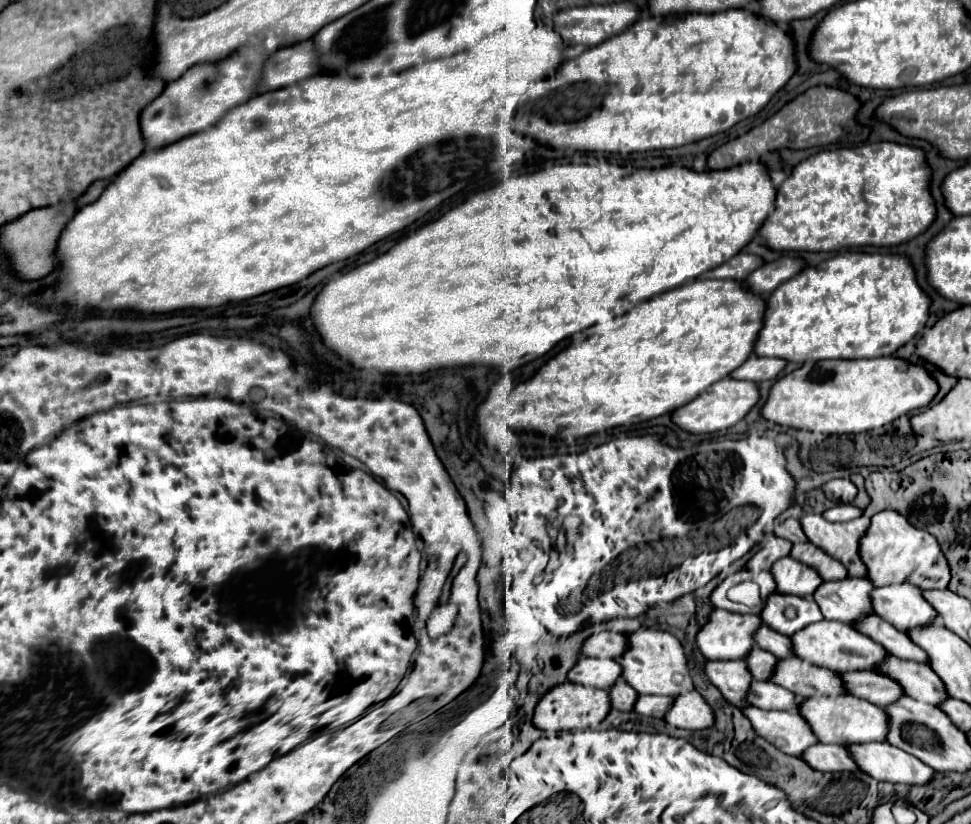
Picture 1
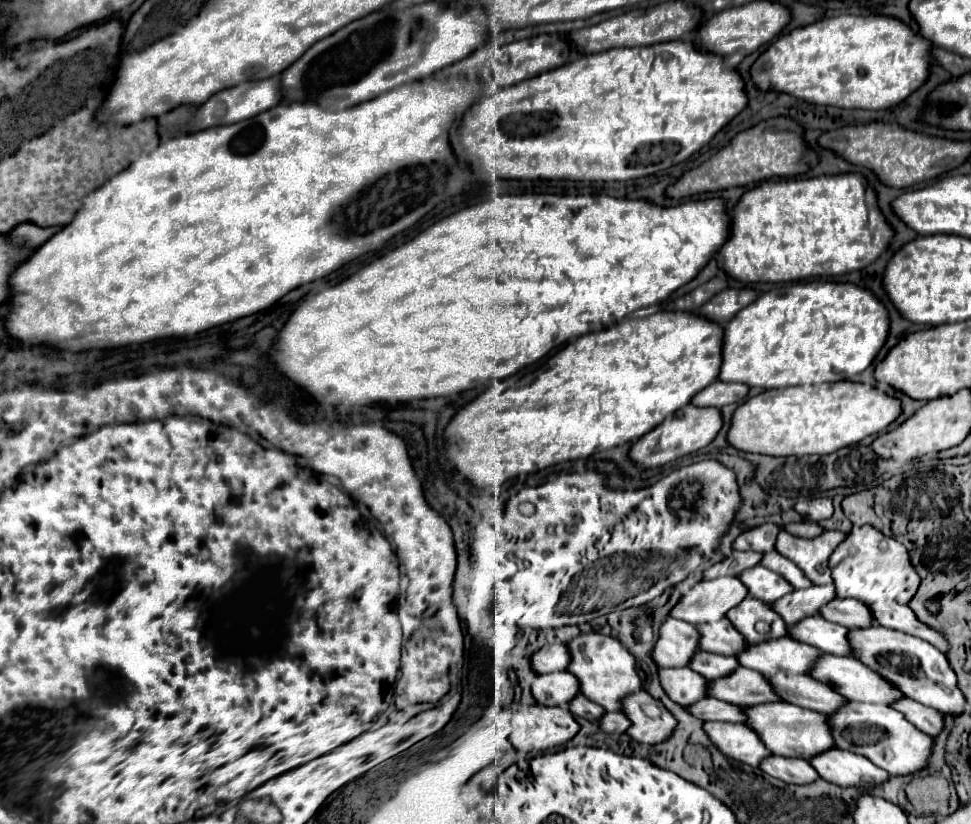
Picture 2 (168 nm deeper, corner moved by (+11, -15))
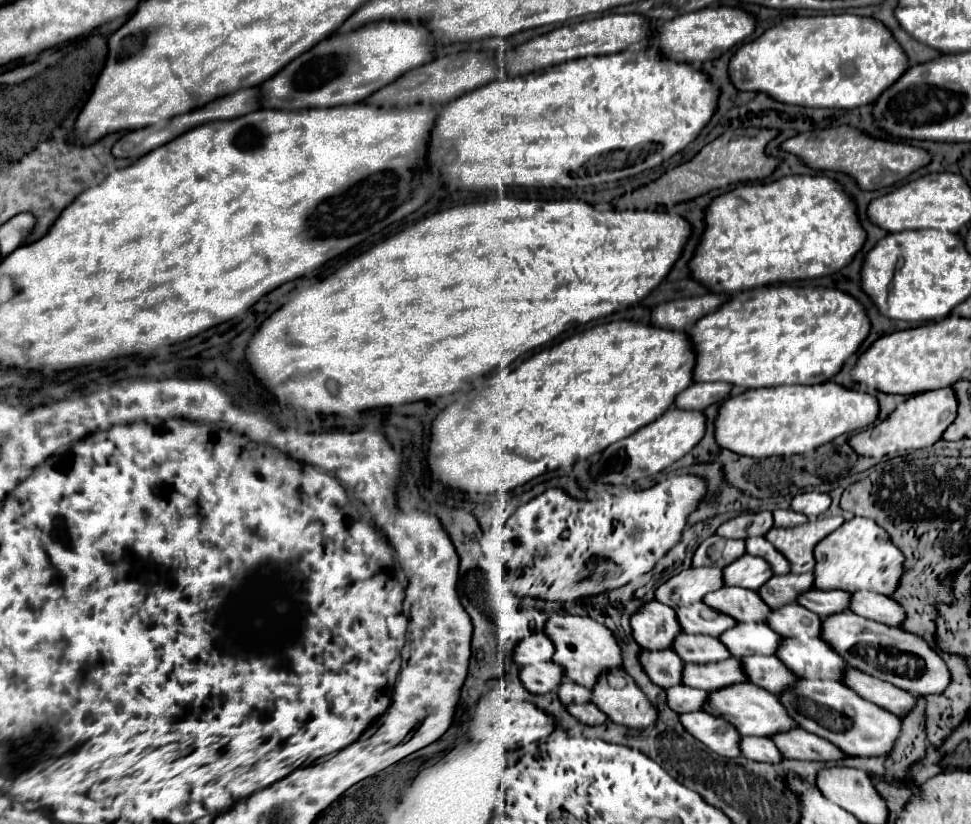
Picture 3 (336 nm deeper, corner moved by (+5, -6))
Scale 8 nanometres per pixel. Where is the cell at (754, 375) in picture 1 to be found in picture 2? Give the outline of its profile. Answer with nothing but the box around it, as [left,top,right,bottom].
[693,380,749,408]

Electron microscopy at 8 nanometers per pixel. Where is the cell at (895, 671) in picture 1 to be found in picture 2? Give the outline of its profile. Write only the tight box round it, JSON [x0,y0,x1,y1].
[813,654,905,706]

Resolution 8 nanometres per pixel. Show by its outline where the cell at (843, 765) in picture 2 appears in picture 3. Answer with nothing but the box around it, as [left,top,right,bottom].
[775,727,845,761]

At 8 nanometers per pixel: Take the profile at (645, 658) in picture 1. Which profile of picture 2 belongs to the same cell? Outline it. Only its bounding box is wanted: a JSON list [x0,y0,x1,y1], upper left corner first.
[569,632,643,712]

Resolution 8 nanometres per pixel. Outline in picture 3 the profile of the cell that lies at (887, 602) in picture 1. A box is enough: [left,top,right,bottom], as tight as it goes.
[799,589,851,617]

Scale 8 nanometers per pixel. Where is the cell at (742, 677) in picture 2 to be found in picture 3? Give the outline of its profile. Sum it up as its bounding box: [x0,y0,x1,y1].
[683,657,747,691]

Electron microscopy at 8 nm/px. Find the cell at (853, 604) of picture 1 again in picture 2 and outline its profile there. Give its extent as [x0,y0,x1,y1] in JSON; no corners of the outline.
[773,586,837,626]

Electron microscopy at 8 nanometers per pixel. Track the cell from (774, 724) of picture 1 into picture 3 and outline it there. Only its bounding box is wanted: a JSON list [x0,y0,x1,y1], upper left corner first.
[679,711,741,757]

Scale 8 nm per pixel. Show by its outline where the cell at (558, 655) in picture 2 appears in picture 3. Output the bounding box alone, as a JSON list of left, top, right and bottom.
[513,633,555,667]

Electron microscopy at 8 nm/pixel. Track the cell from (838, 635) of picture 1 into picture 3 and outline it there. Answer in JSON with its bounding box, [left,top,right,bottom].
[719,623,779,657]

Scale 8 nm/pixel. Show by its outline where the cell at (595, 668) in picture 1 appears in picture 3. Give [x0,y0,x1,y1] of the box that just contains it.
[519,663,563,695]

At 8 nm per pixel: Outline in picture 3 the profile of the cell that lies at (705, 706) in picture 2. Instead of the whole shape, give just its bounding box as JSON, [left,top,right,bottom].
[667,685,707,713]

